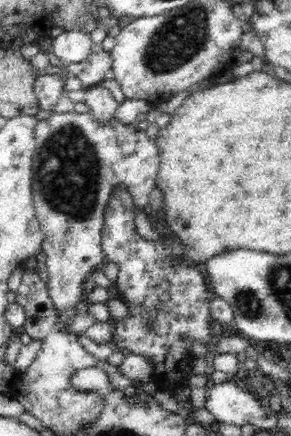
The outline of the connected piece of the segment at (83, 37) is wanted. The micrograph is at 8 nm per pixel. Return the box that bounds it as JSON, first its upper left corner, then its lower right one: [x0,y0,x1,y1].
[53,31,94,64]

